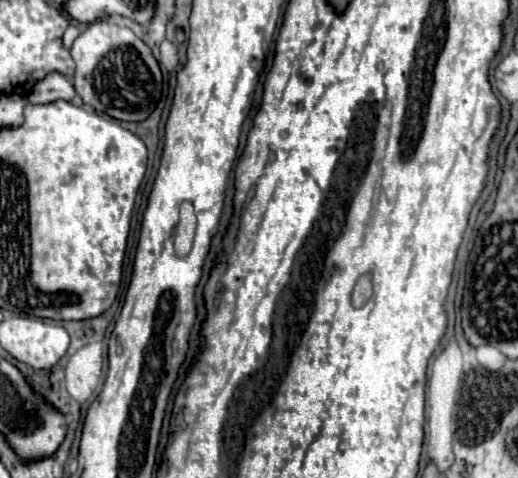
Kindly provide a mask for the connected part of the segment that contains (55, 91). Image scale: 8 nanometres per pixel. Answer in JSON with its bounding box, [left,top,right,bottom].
[28,73,76,105]

